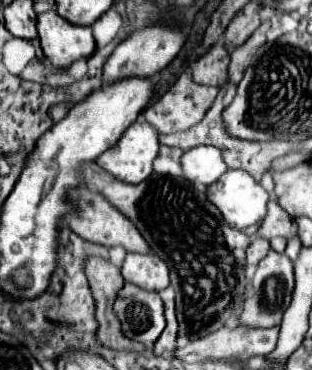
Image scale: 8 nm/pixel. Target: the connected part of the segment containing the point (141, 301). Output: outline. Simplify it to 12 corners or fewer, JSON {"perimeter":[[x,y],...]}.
{"perimeter":[[124,284],[114,312],[124,334],[154,346],[164,330],[158,292]]}

